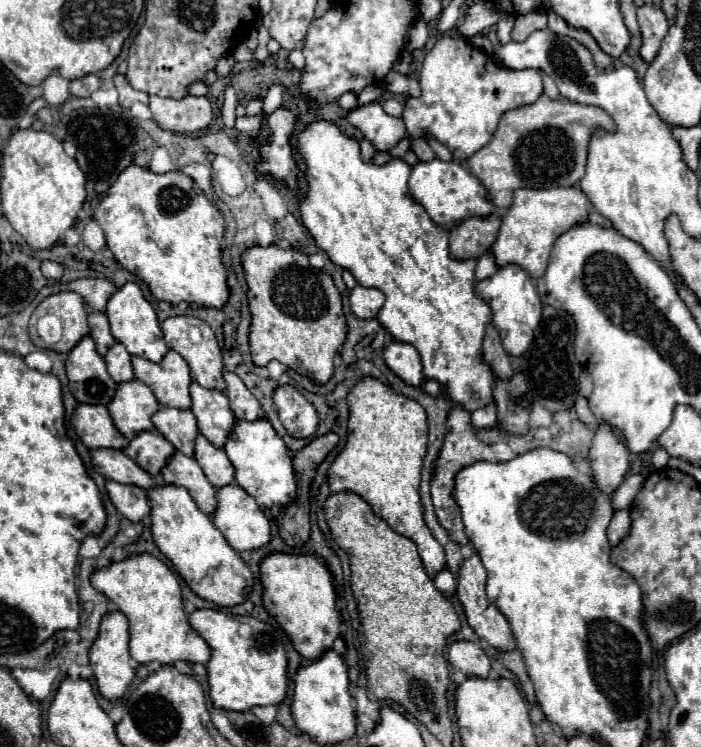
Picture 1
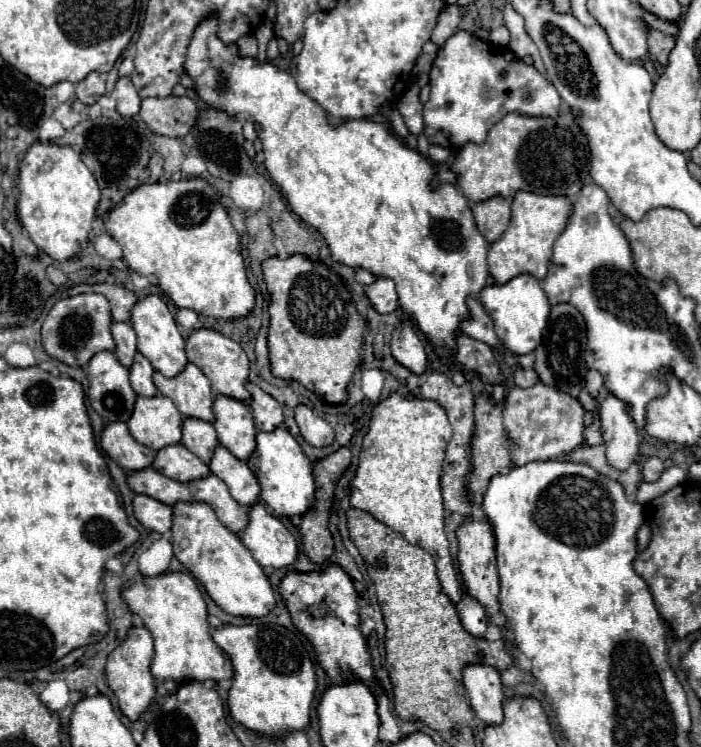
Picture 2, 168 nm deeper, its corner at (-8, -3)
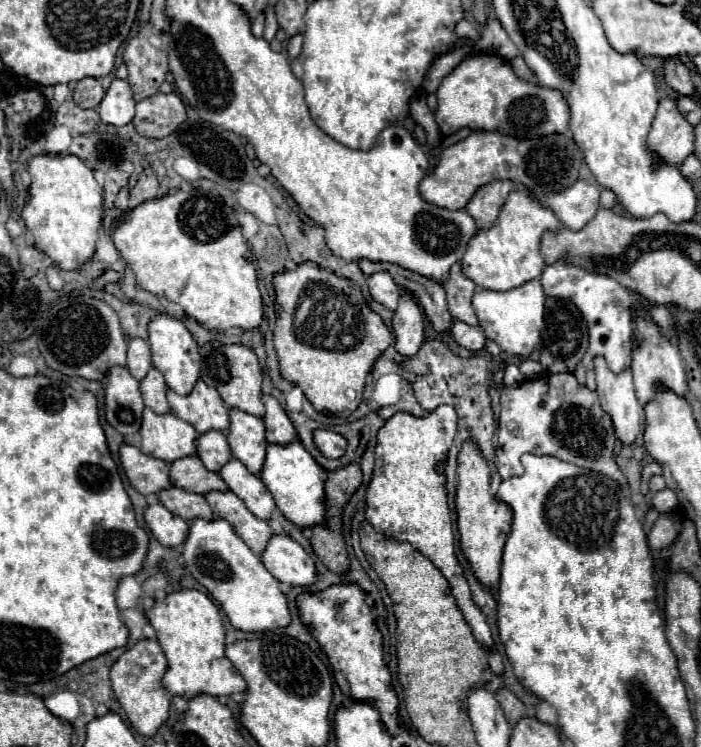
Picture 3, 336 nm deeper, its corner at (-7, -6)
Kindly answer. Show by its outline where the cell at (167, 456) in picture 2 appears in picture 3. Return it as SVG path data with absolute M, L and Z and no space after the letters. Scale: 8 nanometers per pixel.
M197 456L171 462L171 482L187 492L195 492L203 496L213 490L219 490L219 492L229 490L229 486L221 480L221 476L215 472L209 472Z

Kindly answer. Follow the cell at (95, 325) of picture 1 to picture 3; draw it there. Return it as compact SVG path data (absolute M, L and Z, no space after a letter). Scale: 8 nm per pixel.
M135 338L135 340L129 342L127 368L129 368L129 372L131 372L137 380L143 380L143 378L147 376L147 370L153 368L153 362L151 362L151 348L147 346L145 340Z

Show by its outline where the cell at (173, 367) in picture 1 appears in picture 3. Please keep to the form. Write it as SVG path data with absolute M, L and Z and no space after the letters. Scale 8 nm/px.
M203 380L195 384L189 396L179 396L169 390L167 400L171 412L189 422L197 430L197 434L205 434L209 430L223 432L229 428L229 408L225 406L217 390L209 388Z

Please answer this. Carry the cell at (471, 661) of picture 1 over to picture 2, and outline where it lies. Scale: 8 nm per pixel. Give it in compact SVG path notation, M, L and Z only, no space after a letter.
M466 665L462 671L464 687L470 697L474 713L484 725L496 725L502 721L502 681L500 673L492 665Z

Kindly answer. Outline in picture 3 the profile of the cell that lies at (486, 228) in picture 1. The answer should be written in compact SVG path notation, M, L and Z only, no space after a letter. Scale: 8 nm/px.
M495 180L495 182L489 182L489 184L481 186L473 194L473 198L465 206L465 210L473 216L473 220L477 222L479 228L489 228L493 224L493 220L497 218L505 198L509 196L509 192L513 188L515 188L513 180Z

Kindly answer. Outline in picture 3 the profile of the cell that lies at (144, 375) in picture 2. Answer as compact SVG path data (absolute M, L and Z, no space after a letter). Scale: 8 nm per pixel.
M151 370L145 380L141 380L141 394L145 400L145 406L151 408L155 414L167 414L169 412L169 404L167 404L167 394L169 386L165 384L165 378L159 370Z

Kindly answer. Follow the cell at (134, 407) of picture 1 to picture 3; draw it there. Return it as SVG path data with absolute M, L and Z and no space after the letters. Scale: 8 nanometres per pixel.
M143 412L141 424L141 452L165 462L175 462L185 456L197 456L197 432L191 424L183 422L175 414Z

